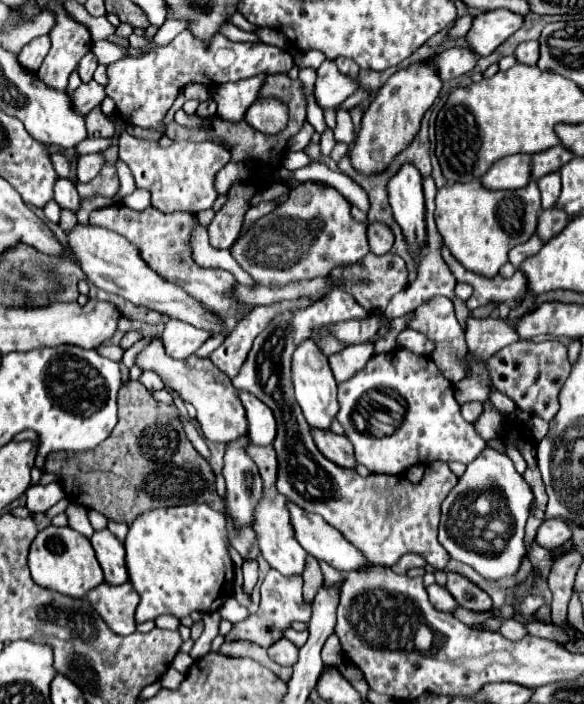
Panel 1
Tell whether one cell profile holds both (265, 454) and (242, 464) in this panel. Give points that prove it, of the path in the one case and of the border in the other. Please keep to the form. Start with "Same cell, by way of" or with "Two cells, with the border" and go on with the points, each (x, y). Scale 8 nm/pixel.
Two cells, with the border (250, 443), (246, 447), (246, 453), (251, 457), (251, 460), (255, 461), (256, 467), (258, 468), (259, 474), (262, 478), (264, 489), (266, 491)

